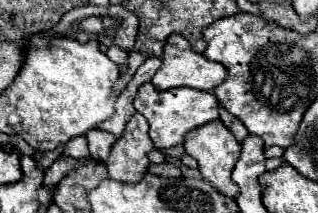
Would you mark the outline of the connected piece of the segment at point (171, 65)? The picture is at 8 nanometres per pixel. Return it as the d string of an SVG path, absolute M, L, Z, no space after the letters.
M171 34L163 50L163 66L153 76L153 86L157 90L171 90L177 86L189 86L197 90L211 92L227 76L227 70L197 54L191 42L181 34Z

